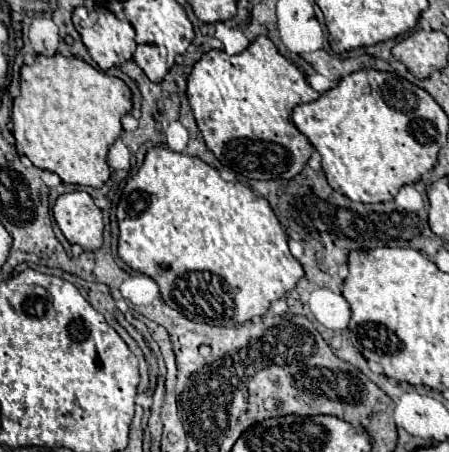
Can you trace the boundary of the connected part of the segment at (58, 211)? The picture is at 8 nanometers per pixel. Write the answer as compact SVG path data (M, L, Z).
M85 191L63 193L53 205L53 217L69 243L81 245L85 251L97 251L103 235L103 215Z

